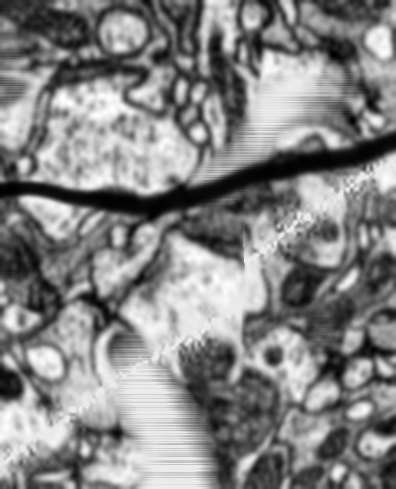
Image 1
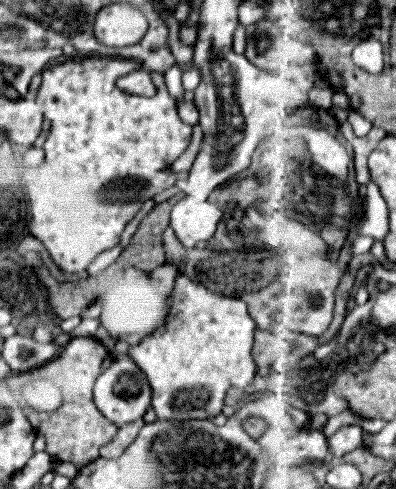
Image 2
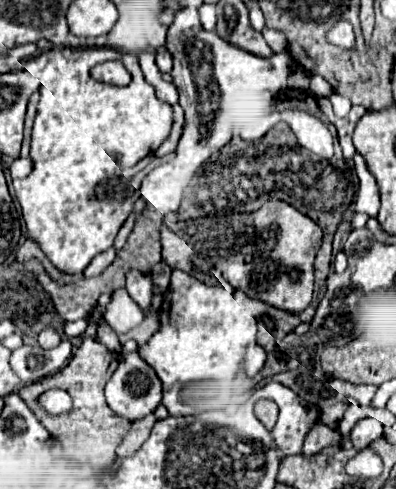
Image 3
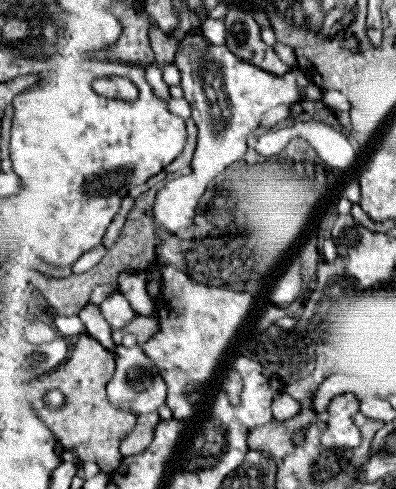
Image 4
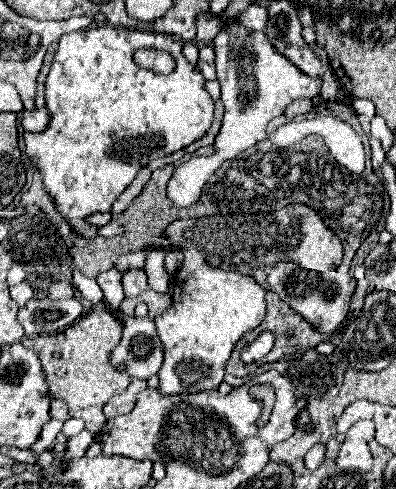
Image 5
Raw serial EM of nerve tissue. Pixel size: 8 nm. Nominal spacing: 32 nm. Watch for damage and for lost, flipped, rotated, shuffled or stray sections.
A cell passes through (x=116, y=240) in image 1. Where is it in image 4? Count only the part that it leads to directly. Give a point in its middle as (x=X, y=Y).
(x=134, y=285)

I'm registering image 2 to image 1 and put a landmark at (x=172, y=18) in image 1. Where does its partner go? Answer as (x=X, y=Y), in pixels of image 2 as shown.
(x=169, y=10)

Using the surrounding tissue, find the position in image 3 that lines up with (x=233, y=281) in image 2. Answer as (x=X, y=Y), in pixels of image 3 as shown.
(x=207, y=249)

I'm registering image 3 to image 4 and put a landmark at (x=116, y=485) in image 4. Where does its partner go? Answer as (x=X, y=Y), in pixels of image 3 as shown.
(x=109, y=484)

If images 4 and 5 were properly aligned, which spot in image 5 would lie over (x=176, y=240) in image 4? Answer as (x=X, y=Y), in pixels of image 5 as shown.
(x=181, y=215)

